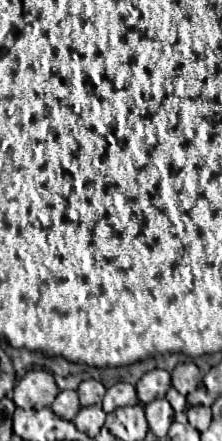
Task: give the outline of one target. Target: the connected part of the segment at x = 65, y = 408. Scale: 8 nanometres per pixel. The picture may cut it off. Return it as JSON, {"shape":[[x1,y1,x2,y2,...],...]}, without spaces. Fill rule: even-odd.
{"shape":[[75,390,59,392,55,402,51,404,51,410,63,420,73,420,73,416,79,412,79,408,81,408,81,404,79,404,79,396]]}

